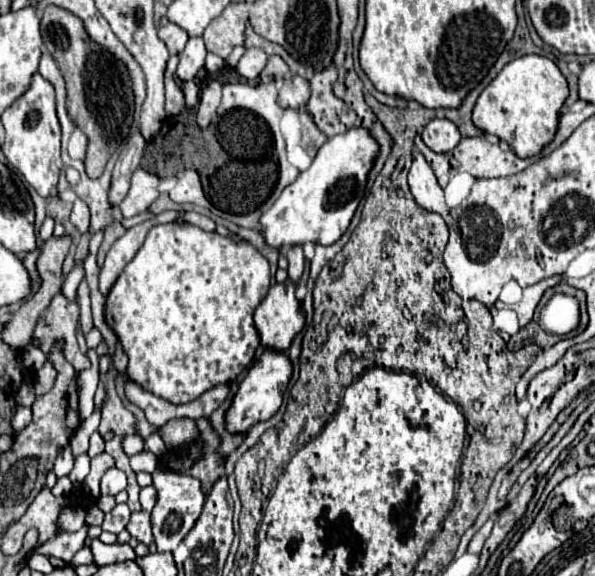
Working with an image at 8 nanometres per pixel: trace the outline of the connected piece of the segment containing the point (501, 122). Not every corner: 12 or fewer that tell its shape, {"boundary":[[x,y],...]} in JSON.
{"boundary":[[525,55],[483,89],[471,119],[533,157],[555,137],[567,81]]}

